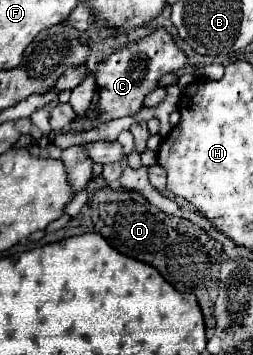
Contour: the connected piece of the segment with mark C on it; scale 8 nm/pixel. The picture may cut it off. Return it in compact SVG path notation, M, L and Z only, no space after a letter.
M163 28L155 30L151 36L139 40L139 42L133 42L133 44L121 48L119 52L111 54L103 64L97 66L97 86L99 86L99 102L95 106L97 118L91 126L83 124L79 130L85 132L85 130L99 128L101 124L115 120L115 118L135 116L139 112L139 108L143 106L143 98L157 88L157 80L163 74L179 70L185 64L187 64L185 54L175 46L171 34Z

